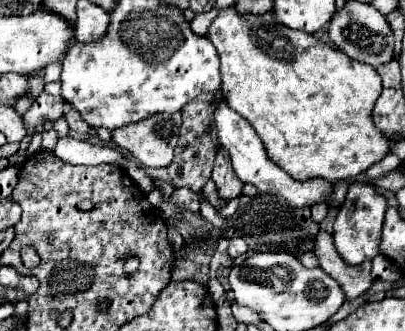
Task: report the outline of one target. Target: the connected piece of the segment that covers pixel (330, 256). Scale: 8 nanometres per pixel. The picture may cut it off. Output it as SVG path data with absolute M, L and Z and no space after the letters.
M317 232L313 238L313 254L319 260L319 268L323 268L333 280L339 282L347 300L353 300L371 288L371 262L363 262L361 268L343 262L333 246L333 236L329 232Z

